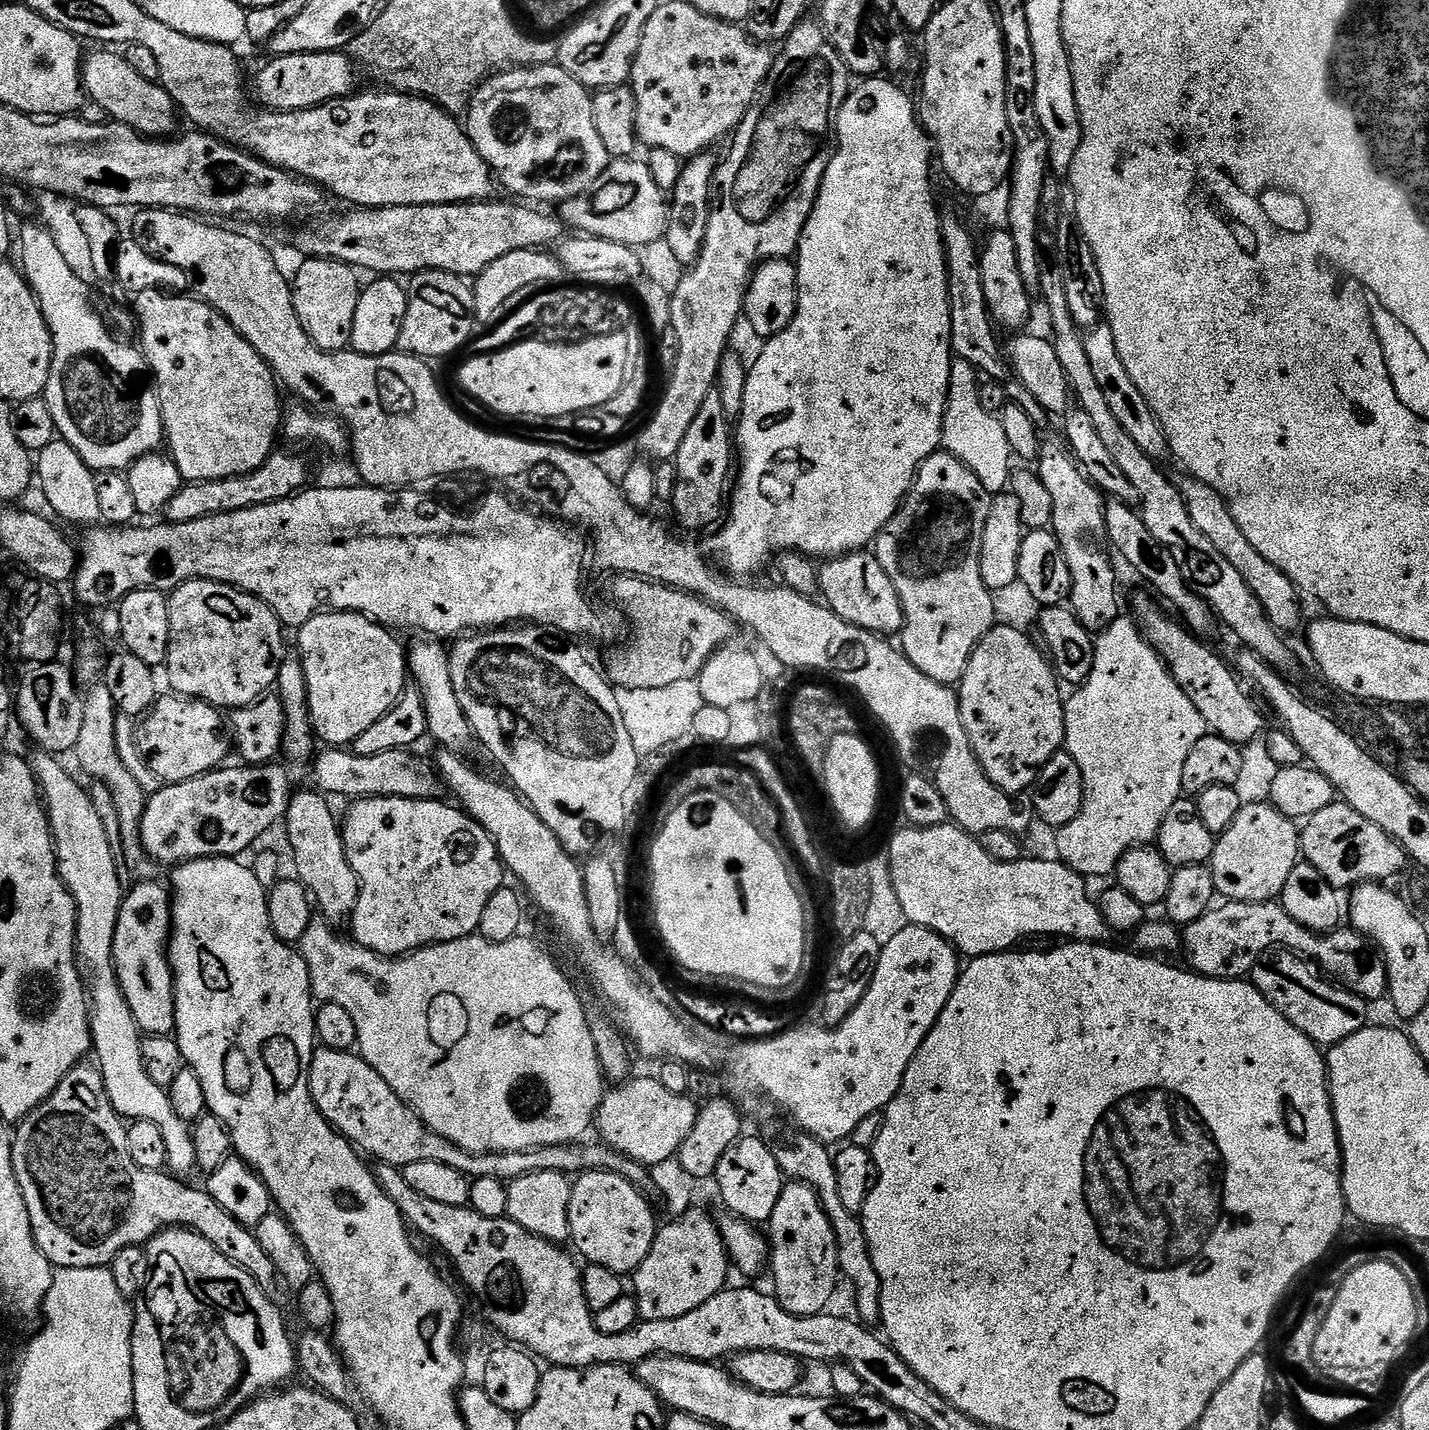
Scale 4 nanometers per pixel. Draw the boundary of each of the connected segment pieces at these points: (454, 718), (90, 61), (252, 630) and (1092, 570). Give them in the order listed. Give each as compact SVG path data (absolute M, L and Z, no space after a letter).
M416 638L407 649L408 671L415 687L424 693L424 705L427 710L427 735L433 736L443 749L457 754L467 753L467 748L474 744L472 727L458 702L458 694L454 694L452 681L452 662L449 649L443 648L441 641L436 638Z
M96 50L83 57L82 83L87 99L93 104L102 106L106 114L117 124L125 124L142 136L149 138L168 138L177 131L176 116L178 109L176 103L170 98L159 82L142 78L137 74L134 66L116 50Z
M187 580L182 586L172 589L168 596L168 609L170 650L166 671L173 693L193 696L221 710L235 710L256 703L261 696L276 688L276 679L286 658L286 632L269 604L263 604L249 592L241 592L216 580Z
M1045 439L1040 445L1038 475L1042 486L1054 501L1050 525L1066 554L1072 579L1070 607L1082 626L1093 634L1105 632L1120 615L1120 600L1116 597L1116 568L1112 560L1096 545L1096 539L1105 535L1106 496L1085 475L1072 449L1063 439Z

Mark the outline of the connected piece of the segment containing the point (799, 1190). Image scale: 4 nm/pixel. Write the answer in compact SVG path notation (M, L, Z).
M785 1183L778 1206L774 1206L774 1214L766 1225L766 1239L770 1245L770 1273L776 1283L774 1295L781 1306L795 1316L821 1315L842 1277L834 1226L830 1226L830 1218L811 1186Z

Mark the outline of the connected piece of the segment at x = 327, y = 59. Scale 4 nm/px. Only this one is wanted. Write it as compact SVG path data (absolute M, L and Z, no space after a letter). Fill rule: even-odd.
M343 51L299 52L269 59L269 64L256 76L255 99L273 112L298 112L302 108L317 108L319 104L341 96L351 96L357 87L357 69L344 55Z

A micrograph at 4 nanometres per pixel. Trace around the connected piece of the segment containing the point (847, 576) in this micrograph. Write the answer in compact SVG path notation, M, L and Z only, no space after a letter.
M871 551L850 552L846 556L829 559L825 564L828 565L819 569L820 593L823 603L834 614L885 638L895 637L895 632L897 635L903 629L904 610L898 590Z

